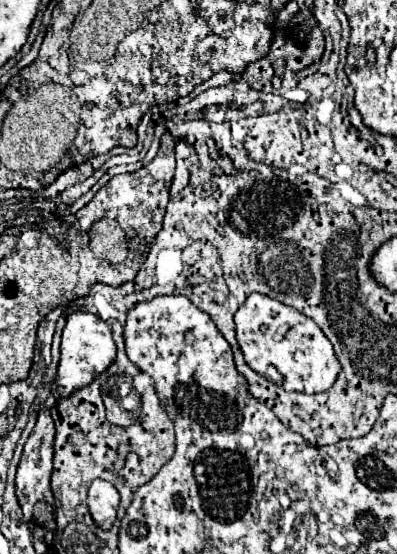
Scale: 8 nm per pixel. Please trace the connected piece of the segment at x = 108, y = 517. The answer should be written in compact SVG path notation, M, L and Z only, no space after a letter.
M96 479L90 485L87 493L88 507L90 507L90 515L96 521L100 531L108 531L112 527L112 523L116 519L118 501L120 501L120 495L112 483Z

